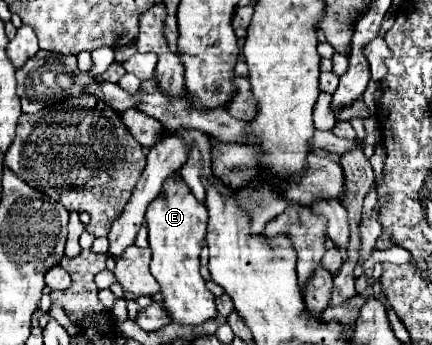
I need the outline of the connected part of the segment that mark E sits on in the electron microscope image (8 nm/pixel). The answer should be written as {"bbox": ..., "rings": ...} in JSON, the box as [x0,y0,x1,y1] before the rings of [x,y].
{"bbox":[146,178,216,326],"rings":[[[170,178],[164,182],[162,194],[148,206],[146,226],[152,250],[150,272],[162,288],[162,306],[168,312],[172,324],[200,326],[208,320],[214,320],[216,316],[214,294],[204,286],[204,278],[200,276],[200,248],[204,244],[206,222],[206,206],[198,204],[198,200],[190,196],[184,182],[174,184]]]}

